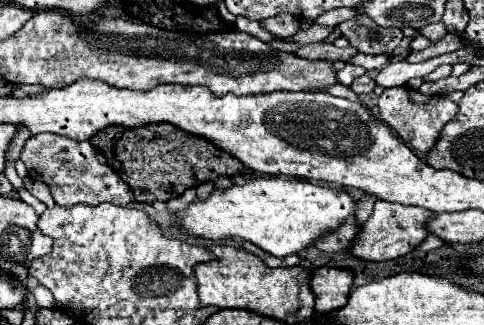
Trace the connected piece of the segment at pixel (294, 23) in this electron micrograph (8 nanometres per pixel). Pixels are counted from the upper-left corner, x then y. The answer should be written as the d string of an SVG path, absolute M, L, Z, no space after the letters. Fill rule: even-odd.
M283 13L283 15L277 15L277 17L269 17L265 21L261 21L263 27L271 33L275 33L277 37L281 39L287 39L287 37L293 37L299 29L301 29L301 23L297 17L289 15L289 13Z

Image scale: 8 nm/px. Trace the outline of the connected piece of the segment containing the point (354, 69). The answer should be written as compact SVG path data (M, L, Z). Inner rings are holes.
M345 63L345 67L343 67L343 69L337 73L337 79L341 81L341 85L349 87L349 85L351 85L351 81L353 81L355 77L363 75L363 73L365 73L365 69L363 69L363 67L353 65L353 63Z

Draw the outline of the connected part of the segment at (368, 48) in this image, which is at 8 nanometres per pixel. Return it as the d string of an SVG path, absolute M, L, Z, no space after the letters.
M357 15L339 25L343 37L361 51L361 53L393 53L401 39L403 31L397 27L379 27L369 15Z

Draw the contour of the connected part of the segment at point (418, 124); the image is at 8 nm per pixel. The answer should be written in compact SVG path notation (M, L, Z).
M393 87L385 89L379 97L379 113L381 119L413 149L429 153L437 143L437 137L445 123L449 123L457 115L457 103L453 103L445 95L423 95L419 91L411 91L409 87Z

